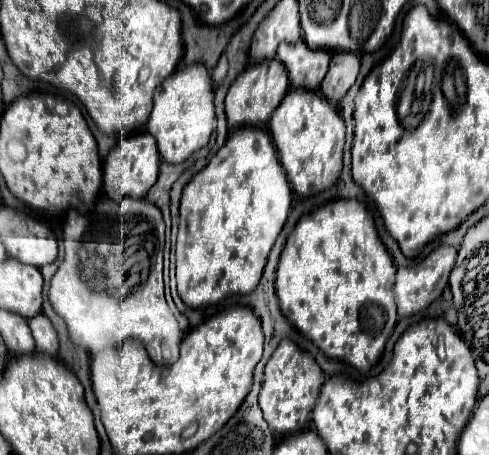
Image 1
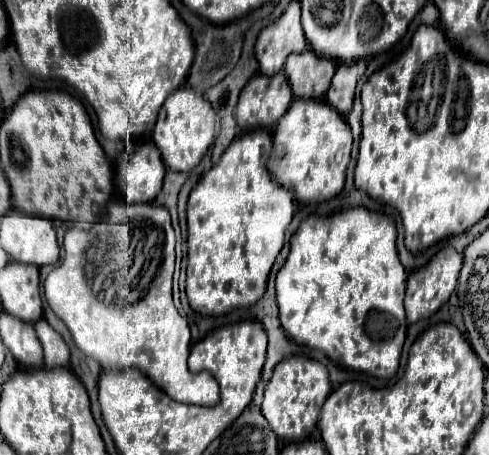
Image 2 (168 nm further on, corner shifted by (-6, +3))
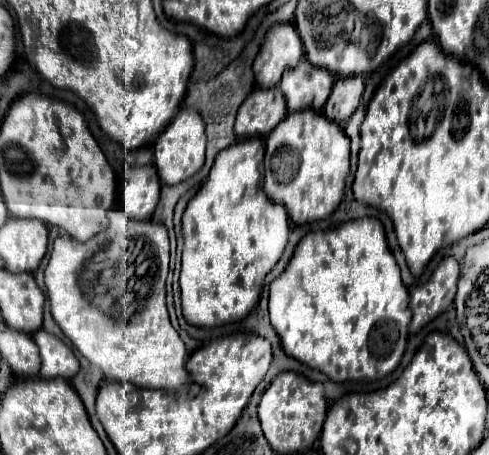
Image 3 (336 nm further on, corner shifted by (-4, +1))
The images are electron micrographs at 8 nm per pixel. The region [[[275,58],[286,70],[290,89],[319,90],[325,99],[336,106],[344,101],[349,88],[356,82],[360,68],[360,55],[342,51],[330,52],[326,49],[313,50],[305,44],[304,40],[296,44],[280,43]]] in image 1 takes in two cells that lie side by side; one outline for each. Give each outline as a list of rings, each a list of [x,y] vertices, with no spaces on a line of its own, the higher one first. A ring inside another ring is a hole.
[[[301,40],[296,44],[280,43],[275,58],[286,70],[290,89],[318,91],[330,65],[330,53],[313,50]]]
[[[332,51],[328,71],[320,86],[320,93],[330,103],[338,105],[354,85],[359,74],[360,55]]]

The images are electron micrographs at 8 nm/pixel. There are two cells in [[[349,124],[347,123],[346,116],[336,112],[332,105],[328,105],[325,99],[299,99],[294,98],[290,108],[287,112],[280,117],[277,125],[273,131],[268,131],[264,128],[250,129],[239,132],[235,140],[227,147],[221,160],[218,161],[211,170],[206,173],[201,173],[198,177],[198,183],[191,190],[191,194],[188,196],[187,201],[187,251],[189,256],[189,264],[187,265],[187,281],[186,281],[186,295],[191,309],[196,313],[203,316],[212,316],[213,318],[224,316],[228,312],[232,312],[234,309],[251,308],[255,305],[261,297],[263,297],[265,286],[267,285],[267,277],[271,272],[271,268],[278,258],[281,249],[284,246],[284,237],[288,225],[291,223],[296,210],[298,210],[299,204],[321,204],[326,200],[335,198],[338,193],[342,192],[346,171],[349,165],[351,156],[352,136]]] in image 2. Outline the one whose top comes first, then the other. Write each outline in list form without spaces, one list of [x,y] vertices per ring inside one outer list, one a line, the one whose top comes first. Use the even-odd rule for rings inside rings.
[[[294,98],[290,108],[280,117],[272,134],[271,158],[268,158],[268,172],[281,187],[288,188],[296,197],[299,204],[321,204],[335,198],[342,192],[346,171],[351,156],[352,136],[346,116],[336,112],[325,99]]]
[[[264,128],[250,129],[239,132],[235,140],[227,147],[221,160],[218,161],[211,170],[206,173],[201,173],[198,177],[198,183],[191,190],[191,194],[188,196],[187,201],[187,251],[189,256],[189,264],[187,265],[187,281],[186,281],[186,295],[191,309],[196,313],[203,316],[212,316],[213,318],[224,316],[228,312],[232,312],[234,309],[251,308],[255,305],[261,297],[263,297],[265,286],[267,285],[267,277],[271,272],[271,268],[278,258],[281,249],[284,246],[284,237],[288,225],[291,223],[296,210],[298,210],[299,203],[296,202],[296,197],[288,188],[281,187],[280,184],[272,178],[272,174],[268,172],[268,158],[271,158],[272,152],[272,134]]]

